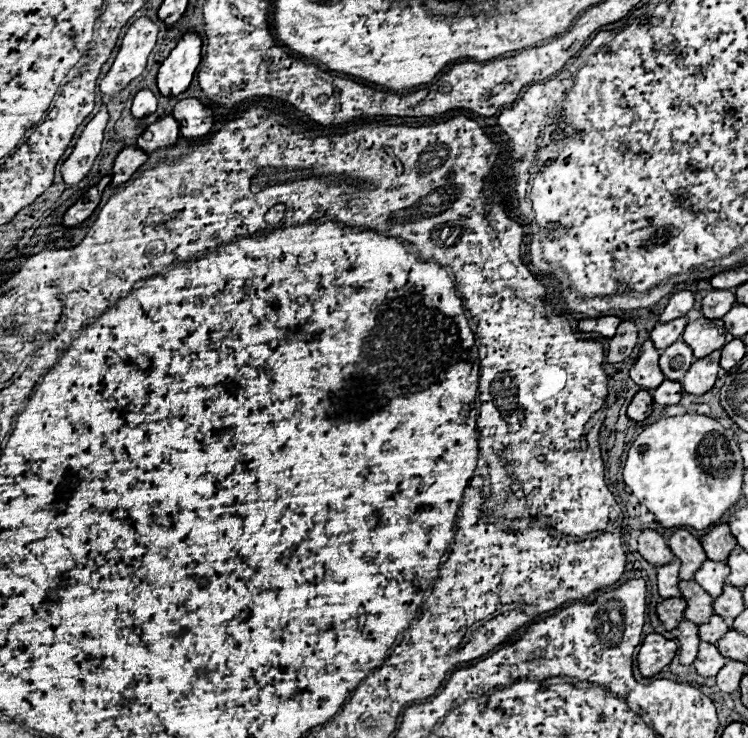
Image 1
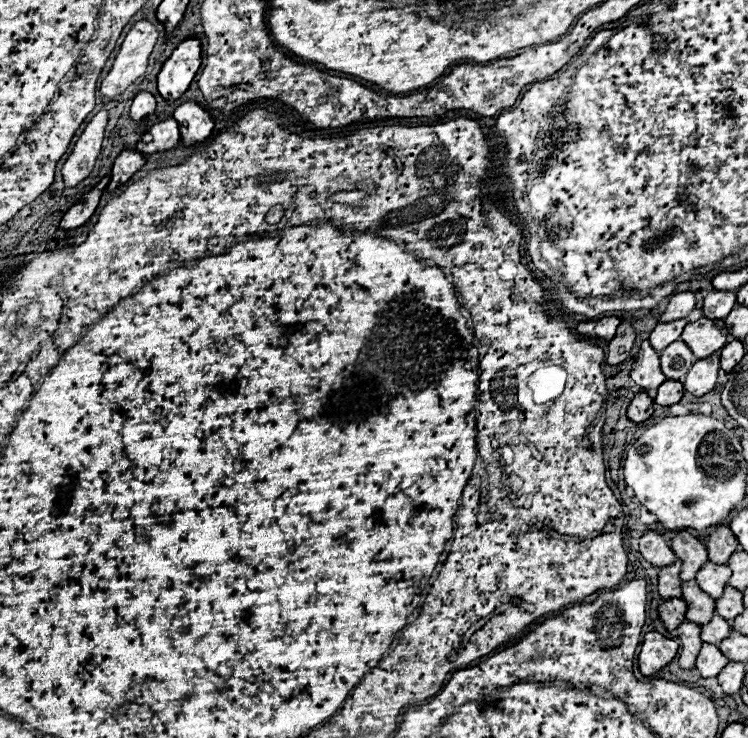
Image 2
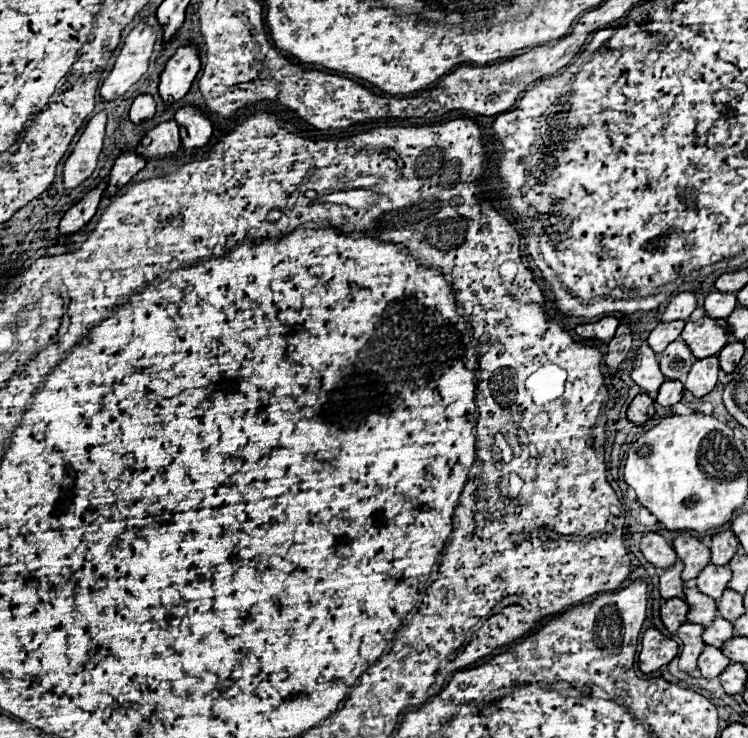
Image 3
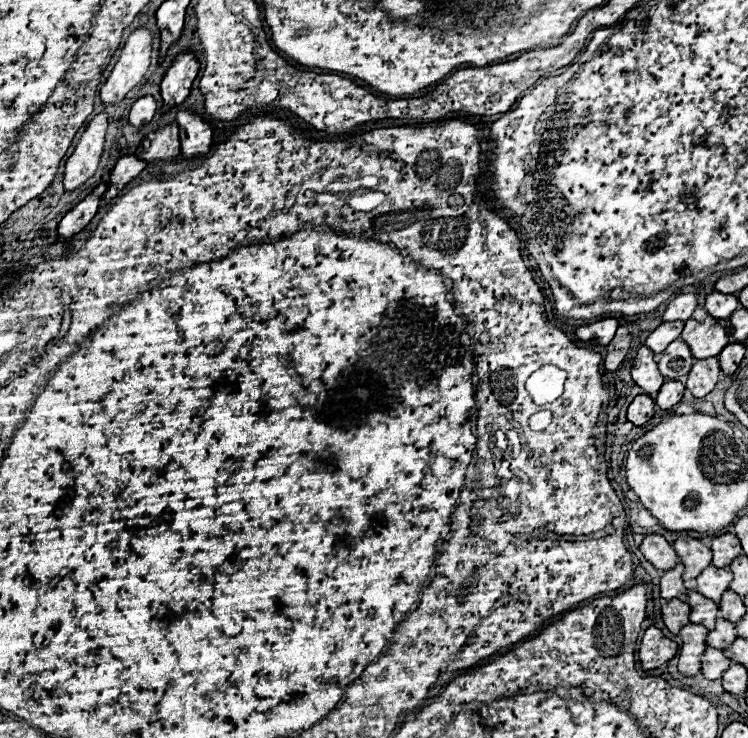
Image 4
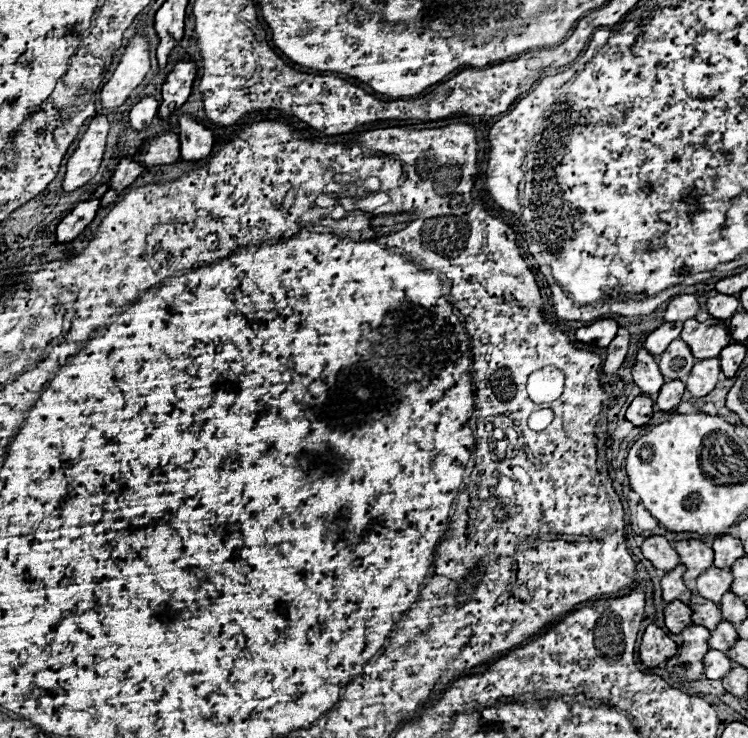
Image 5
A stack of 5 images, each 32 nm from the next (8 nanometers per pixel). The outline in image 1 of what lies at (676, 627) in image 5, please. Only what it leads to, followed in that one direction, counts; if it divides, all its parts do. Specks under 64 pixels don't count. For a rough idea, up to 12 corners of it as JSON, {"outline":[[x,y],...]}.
{"outline":[[664,598],[656,614],[666,630],[682,622],[684,598]]}

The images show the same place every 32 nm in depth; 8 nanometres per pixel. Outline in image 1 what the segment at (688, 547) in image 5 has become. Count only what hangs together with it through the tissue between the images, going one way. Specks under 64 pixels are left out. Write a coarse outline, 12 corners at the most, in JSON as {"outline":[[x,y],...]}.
{"outline":[[678,528],[668,546],[680,558],[680,578],[692,580],[706,560],[700,542]]}

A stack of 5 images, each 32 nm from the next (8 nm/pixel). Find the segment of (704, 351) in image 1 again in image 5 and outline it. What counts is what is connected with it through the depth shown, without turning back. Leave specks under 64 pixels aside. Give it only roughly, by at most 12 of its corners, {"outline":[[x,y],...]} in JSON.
{"outline":[[684,322],[680,338],[698,360],[732,342],[726,322]]}

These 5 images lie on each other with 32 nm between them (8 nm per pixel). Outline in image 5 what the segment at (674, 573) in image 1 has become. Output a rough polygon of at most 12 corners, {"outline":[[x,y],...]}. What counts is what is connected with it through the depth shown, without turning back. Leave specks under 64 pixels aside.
{"outline":[[678,564],[662,576],[666,602],[690,602],[692,592],[684,586],[684,566]]}

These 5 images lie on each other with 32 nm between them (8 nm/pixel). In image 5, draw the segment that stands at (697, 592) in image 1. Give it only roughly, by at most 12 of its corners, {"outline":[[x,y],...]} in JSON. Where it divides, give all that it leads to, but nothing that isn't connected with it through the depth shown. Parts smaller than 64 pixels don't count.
{"outline":[[692,592],[692,622],[716,630],[720,608]]}

